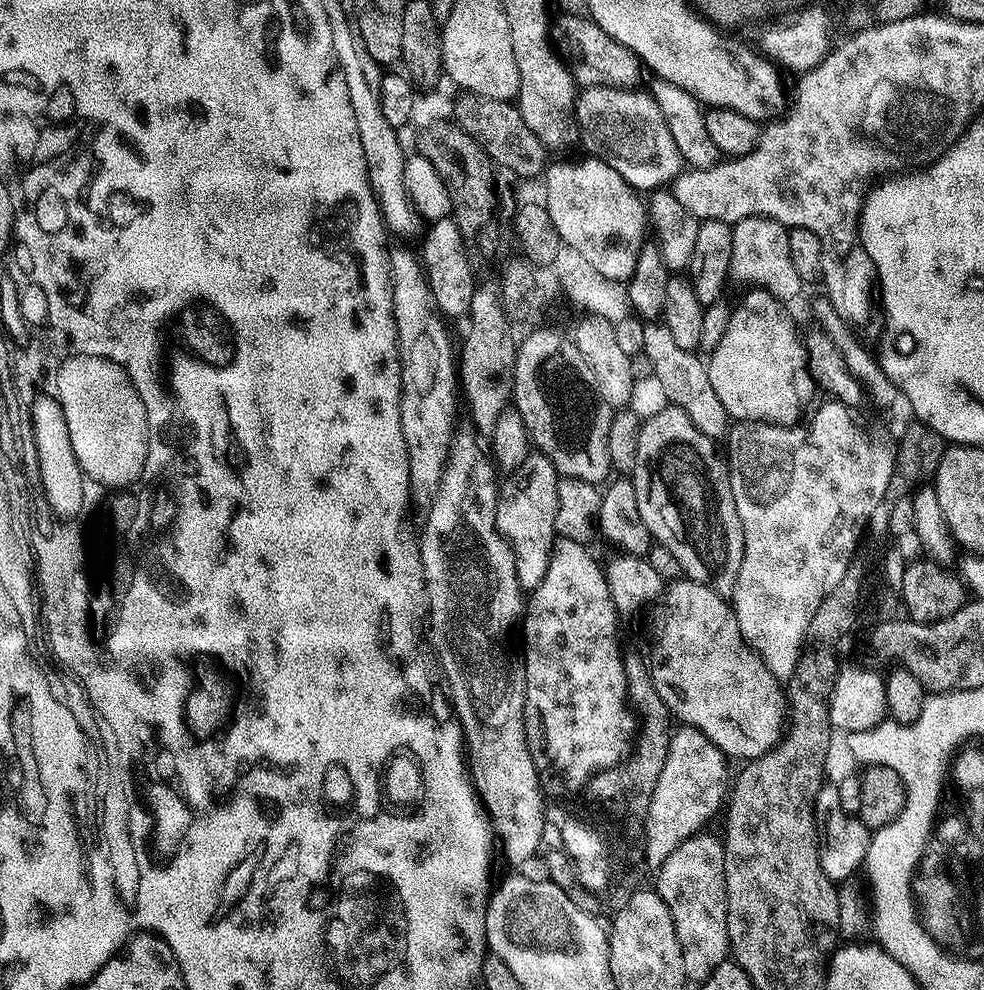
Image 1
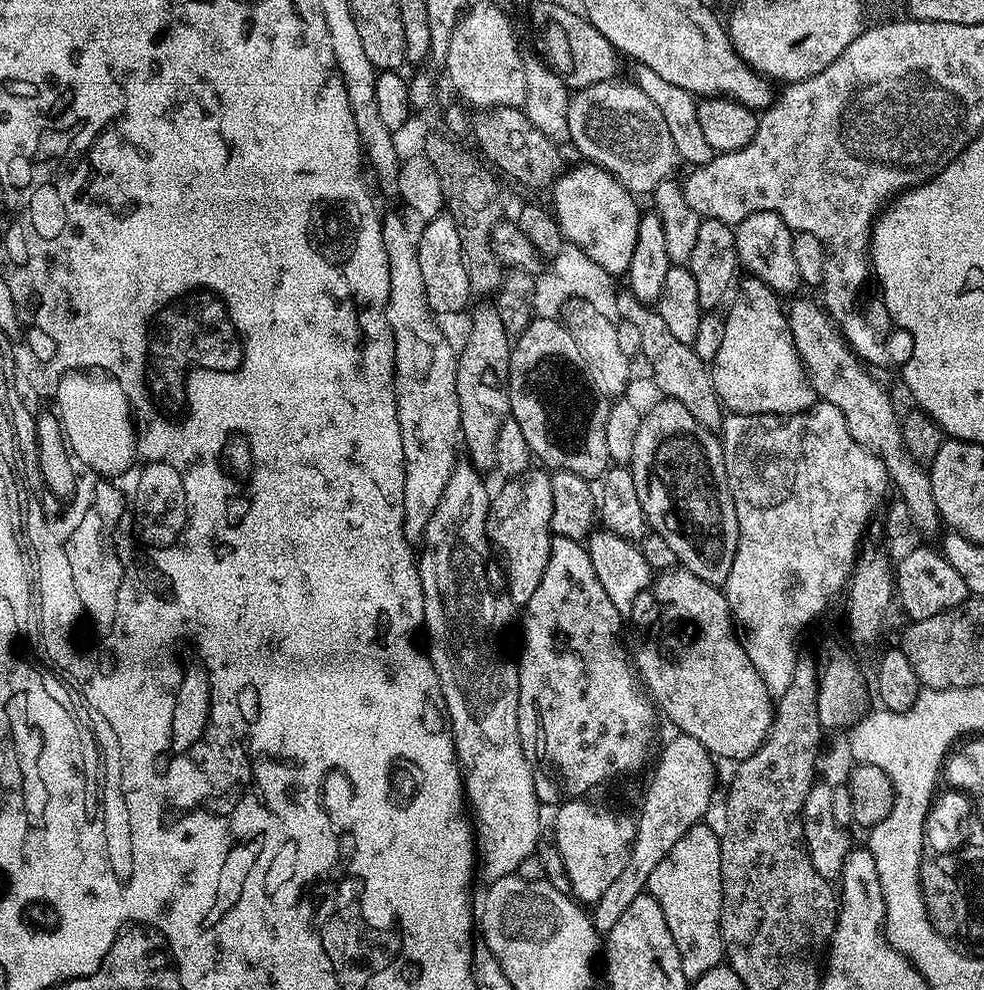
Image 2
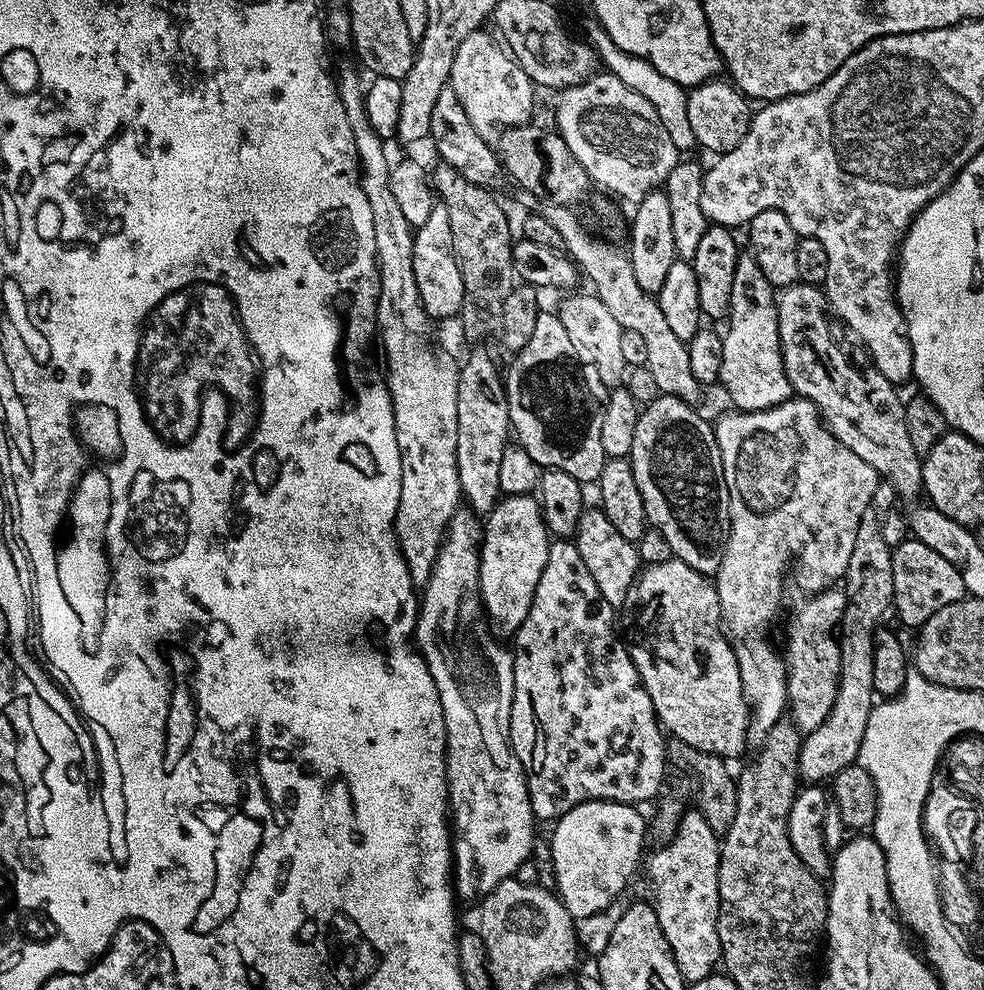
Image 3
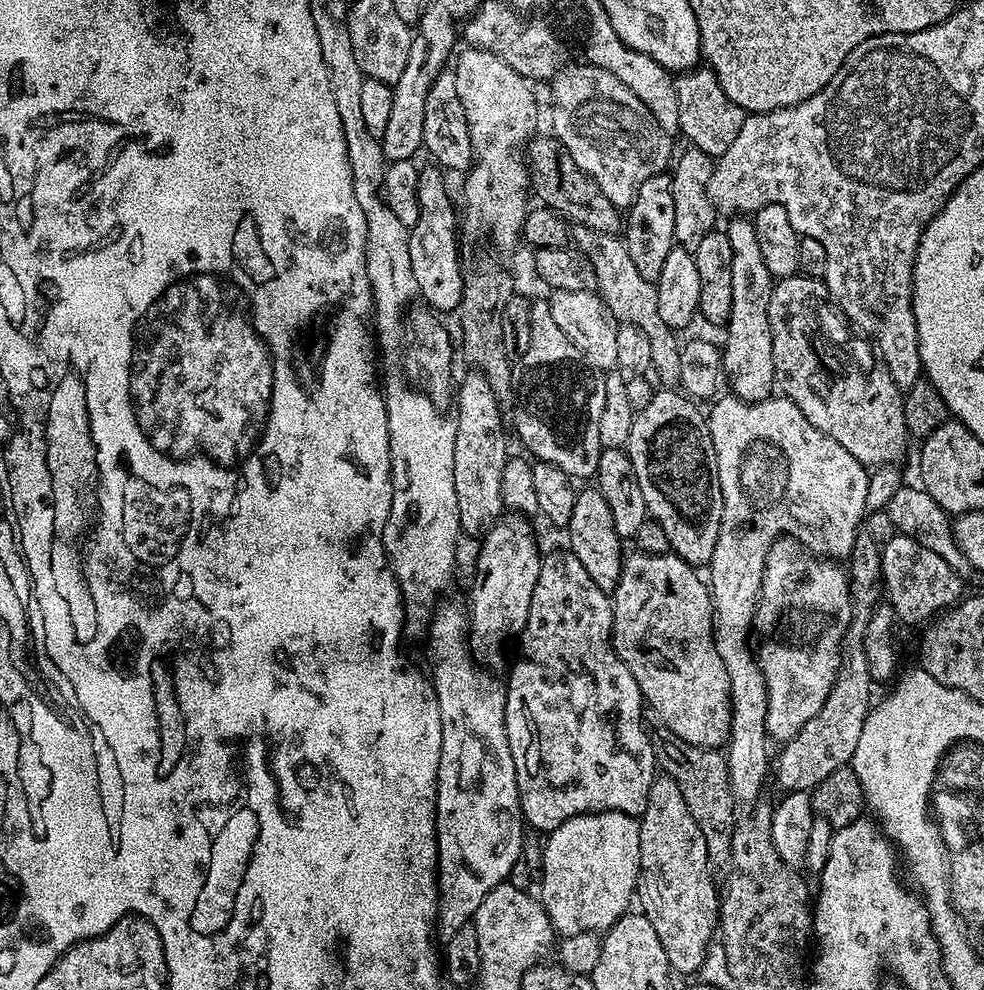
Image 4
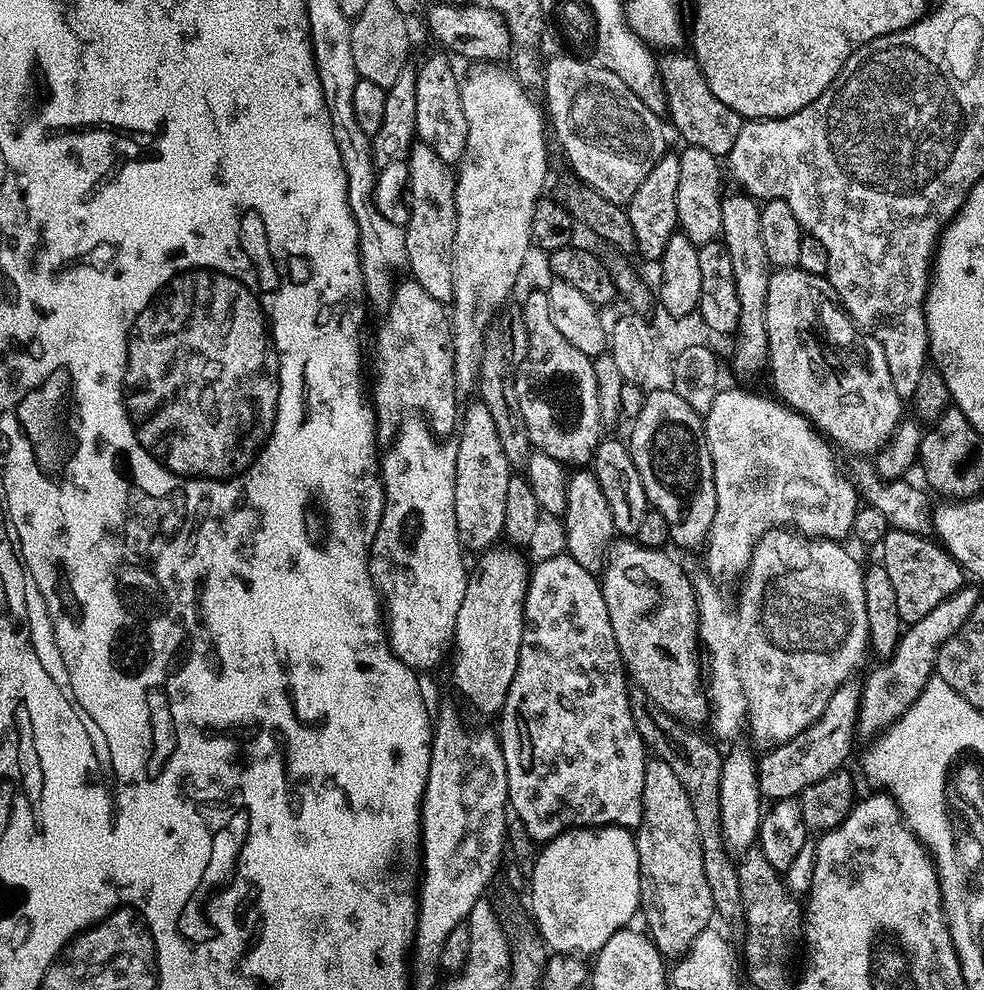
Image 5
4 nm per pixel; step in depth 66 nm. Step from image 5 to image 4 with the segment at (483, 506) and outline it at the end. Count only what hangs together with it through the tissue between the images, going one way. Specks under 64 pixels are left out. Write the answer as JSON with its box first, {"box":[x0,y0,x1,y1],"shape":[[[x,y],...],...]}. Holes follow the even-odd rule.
{"box":[454,371,510,538],"shape":[[[469,371],[464,381],[459,381],[454,392],[454,419],[456,422],[456,437],[454,438],[454,494],[458,494],[458,514],[460,515],[460,530],[465,537],[483,538],[486,533],[498,523],[505,511],[502,502],[502,470],[510,455],[508,440],[504,437],[506,418],[500,413],[498,398],[494,398],[494,390],[490,390],[490,382],[481,372]]]}

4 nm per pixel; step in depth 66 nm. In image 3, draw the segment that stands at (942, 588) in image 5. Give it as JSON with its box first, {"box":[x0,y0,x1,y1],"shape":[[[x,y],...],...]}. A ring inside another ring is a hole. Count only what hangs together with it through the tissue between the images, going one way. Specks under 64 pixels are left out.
{"box":[892,538,965,630],"shape":[[[915,538],[904,540],[898,547],[892,549],[894,562],[894,594],[892,595],[892,608],[894,616],[901,620],[906,627],[918,630],[922,625],[934,618],[942,606],[950,606],[950,602],[965,599],[962,574],[942,558],[942,554],[930,550],[926,542],[918,542]]]}

